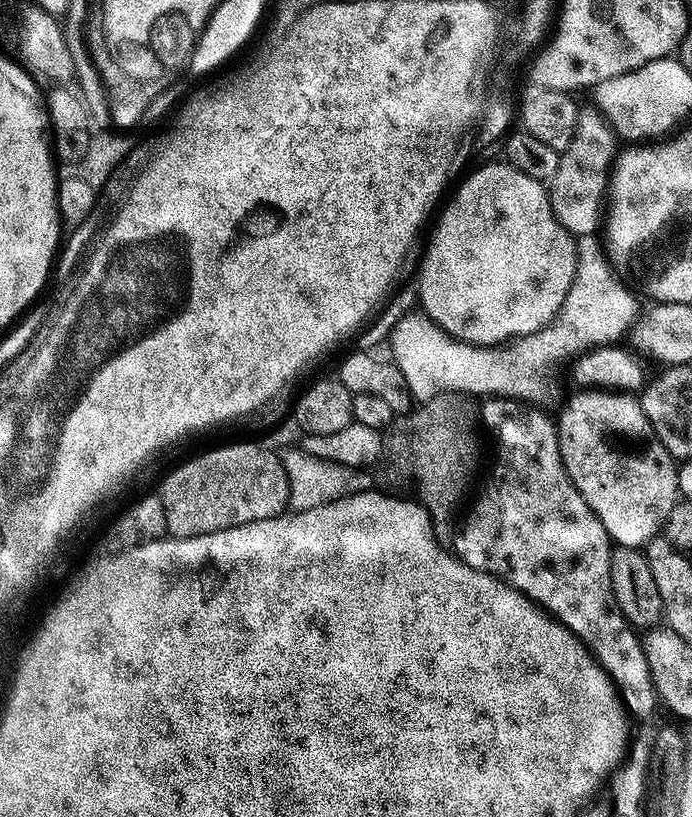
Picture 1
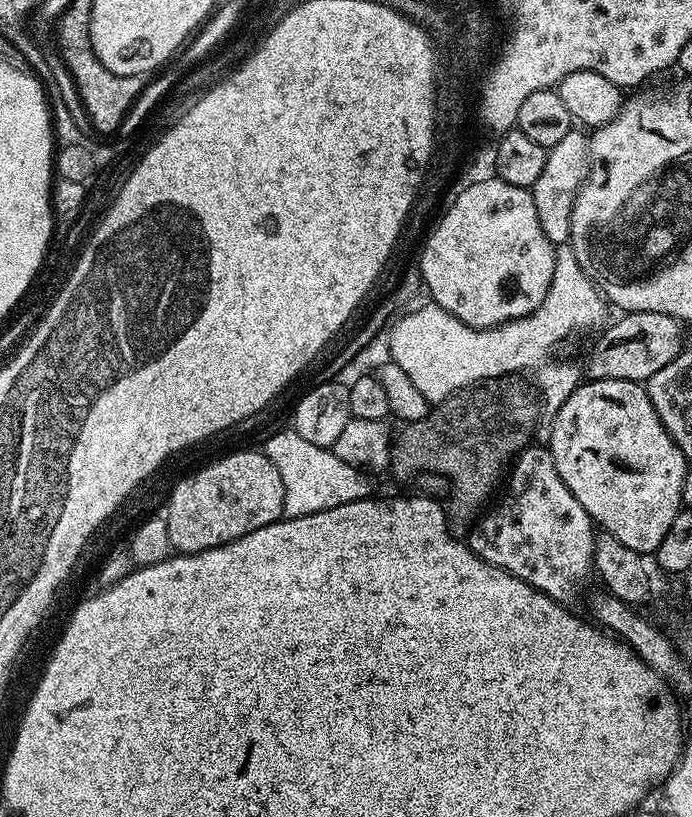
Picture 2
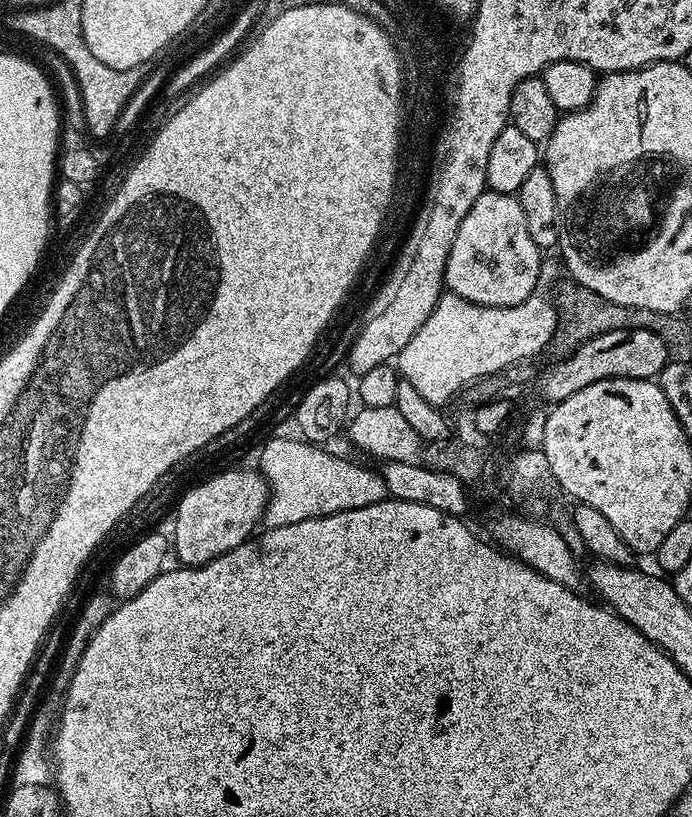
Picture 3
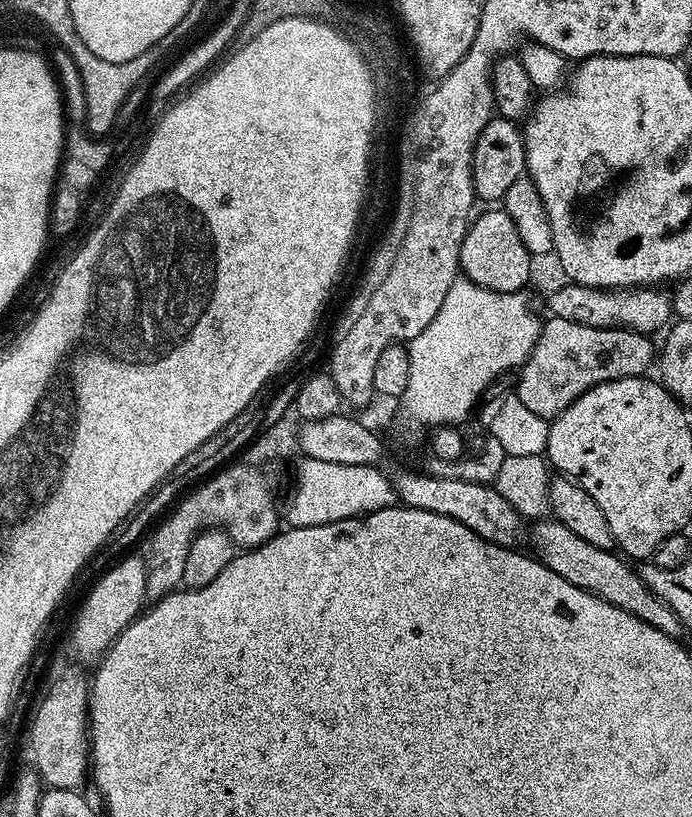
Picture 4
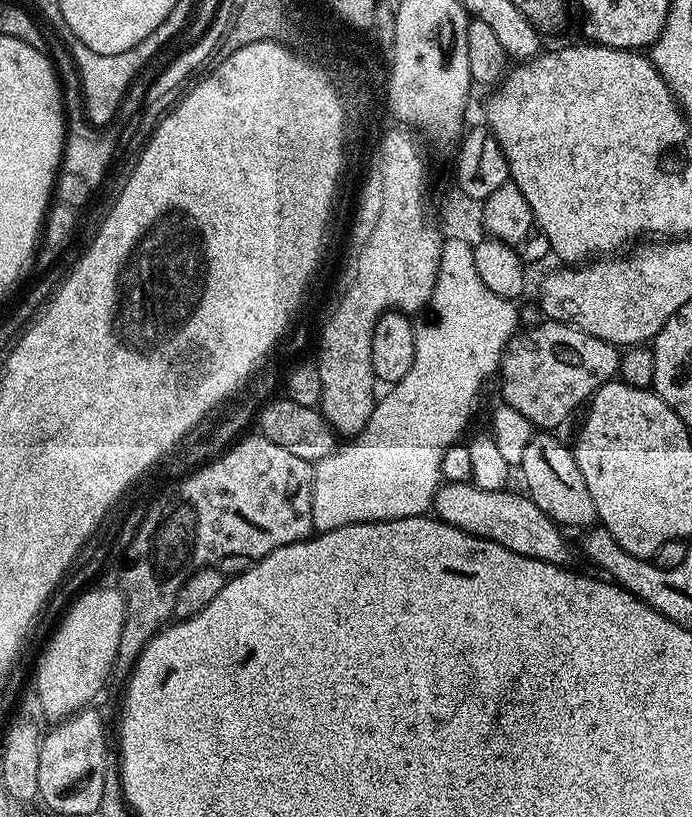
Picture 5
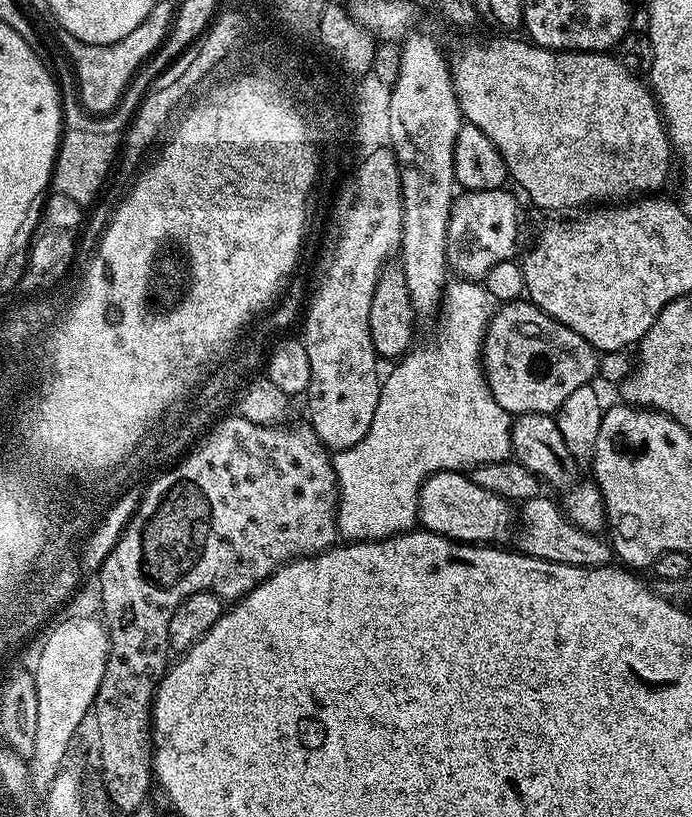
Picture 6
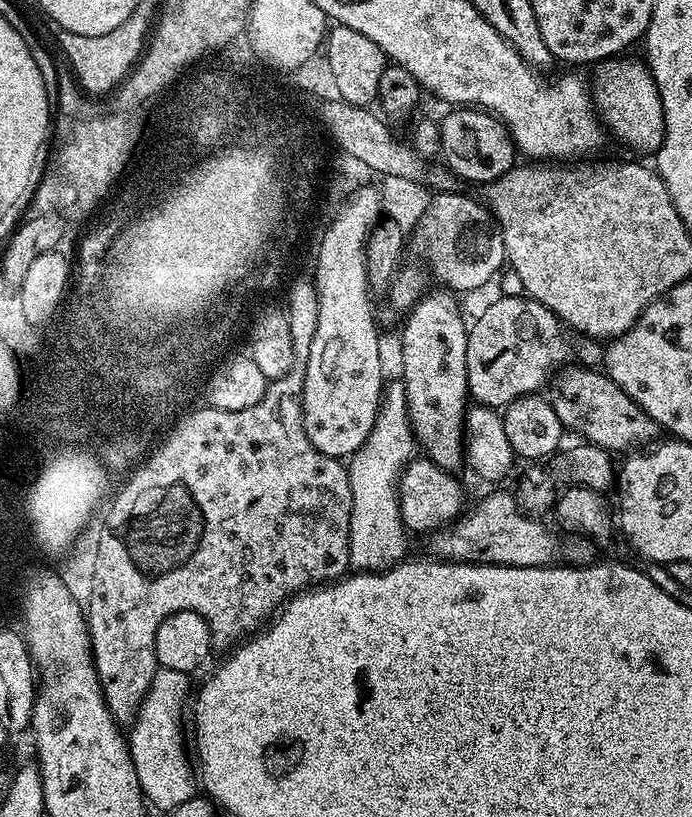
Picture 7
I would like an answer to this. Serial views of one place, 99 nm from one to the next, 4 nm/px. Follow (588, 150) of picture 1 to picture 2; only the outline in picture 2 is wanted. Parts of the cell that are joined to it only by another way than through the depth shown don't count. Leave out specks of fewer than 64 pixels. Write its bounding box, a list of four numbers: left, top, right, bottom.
[530,130,589,246]

